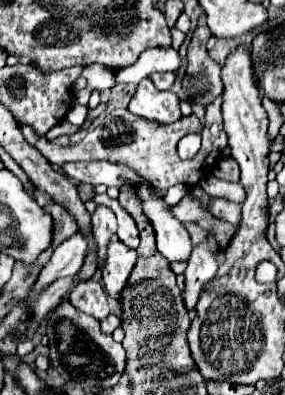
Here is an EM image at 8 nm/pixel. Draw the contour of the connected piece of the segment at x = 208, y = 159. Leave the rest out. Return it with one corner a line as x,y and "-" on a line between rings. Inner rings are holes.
218,96
214,100
214,104
210,104
206,108
206,124
200,126
200,120
192,114
192,116
184,116
182,120
174,122
174,124
154,124
154,122
146,122
140,120
138,116
134,116
130,110
126,108
118,108
118,110
108,110
104,120
90,130
78,144
52,144
50,140
46,140
46,136
38,136
34,132
34,128
30,128
28,124
20,124
20,132
24,134
26,142
32,144
34,148
40,150
40,154
50,162
50,164
66,164
66,162
92,162
92,160
110,160
110,162
120,162
126,164
130,168
134,168
140,176
146,176
162,194
166,194
166,190
174,184
186,184
186,186
196,186
202,178
206,178
212,168
214,162
218,162
220,152
228,146
226,142
226,132
222,128
222,112
220,112
220,104
222,104
222,96
-
190,132
198,132
202,136
202,148
200,152
190,158
190,160
182,160
176,154
176,144
182,136
190,134

